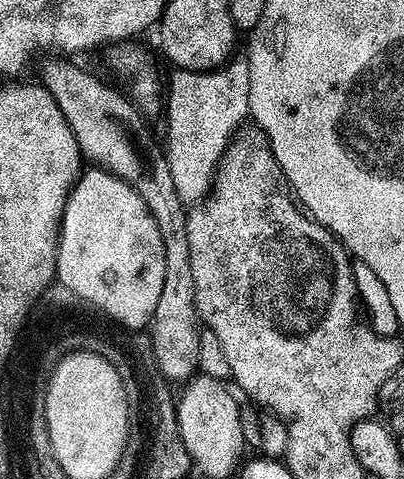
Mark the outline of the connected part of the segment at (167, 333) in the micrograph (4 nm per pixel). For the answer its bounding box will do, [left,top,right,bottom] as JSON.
[39,54,202,382]

